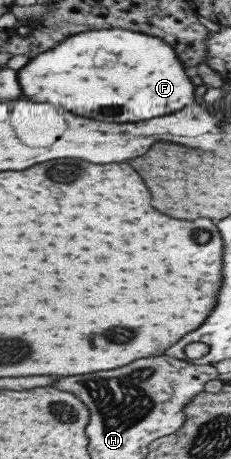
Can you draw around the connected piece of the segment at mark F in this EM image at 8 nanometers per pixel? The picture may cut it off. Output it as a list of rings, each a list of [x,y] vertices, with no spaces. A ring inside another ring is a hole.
[[[109,28],[75,34],[63,44],[37,54],[17,70],[17,82],[31,102],[47,102],[77,116],[121,124],[167,116],[189,104],[194,92],[190,72],[163,40]]]

